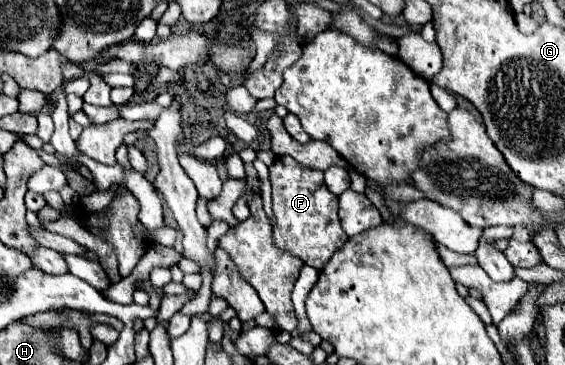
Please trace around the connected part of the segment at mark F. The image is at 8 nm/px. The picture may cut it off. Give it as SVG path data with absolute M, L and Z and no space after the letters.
M276 157L270 165L270 183L272 183L272 209L274 209L274 245L300 257L306 265L322 269L330 261L332 253L342 249L348 241L340 219L338 219L338 197L328 191L324 185L322 171L312 171L302 167L292 157Z

